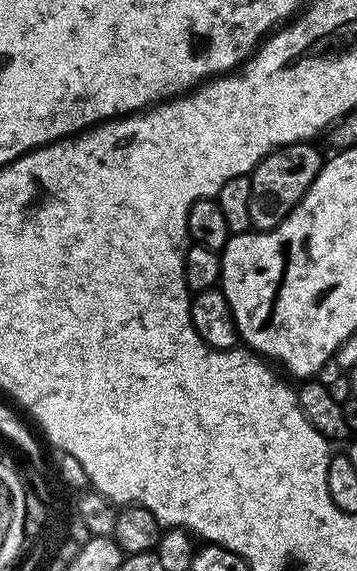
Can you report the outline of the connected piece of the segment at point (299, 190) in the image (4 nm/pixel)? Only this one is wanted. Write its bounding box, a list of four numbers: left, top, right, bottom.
[248,141,324,230]

